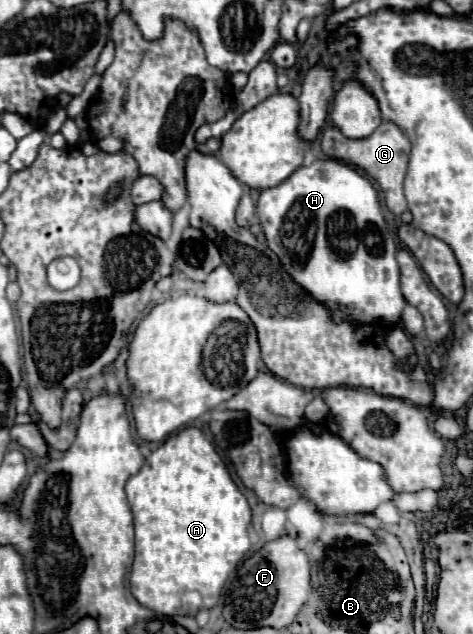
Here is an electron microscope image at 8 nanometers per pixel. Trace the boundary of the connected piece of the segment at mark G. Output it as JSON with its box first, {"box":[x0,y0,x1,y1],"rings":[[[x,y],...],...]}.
{"box":[322,122,410,216],"rings":[[[382,122],[382,126],[378,126],[378,130],[374,130],[374,134],[370,134],[368,138],[360,138],[360,140],[346,138],[336,126],[328,126],[328,128],[322,130],[322,150],[330,158],[338,158],[338,160],[354,164],[358,168],[364,168],[378,182],[378,186],[384,192],[386,206],[396,216],[400,216],[406,210],[406,198],[404,198],[402,184],[404,184],[406,168],[408,168],[410,140],[408,140],[406,132],[398,124]]]}

